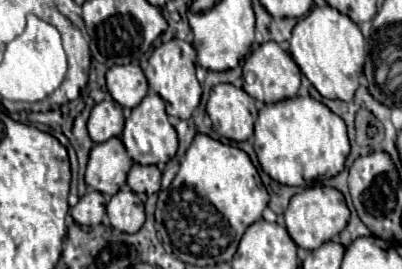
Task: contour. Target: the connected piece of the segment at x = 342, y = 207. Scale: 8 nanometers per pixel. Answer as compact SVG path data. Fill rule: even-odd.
M312 186L306 188L304 192L292 196L288 210L284 212L286 218L286 230L290 238L296 242L296 246L306 248L306 250L316 250L322 244L334 240L344 228L350 218L350 210L344 202L342 192L330 186Z

